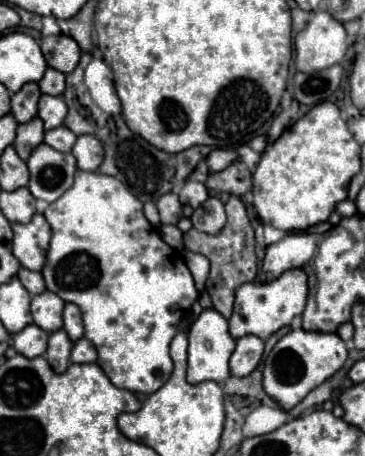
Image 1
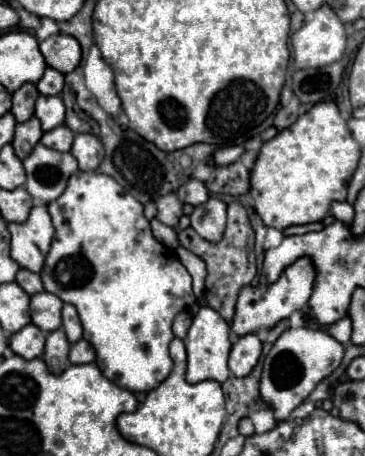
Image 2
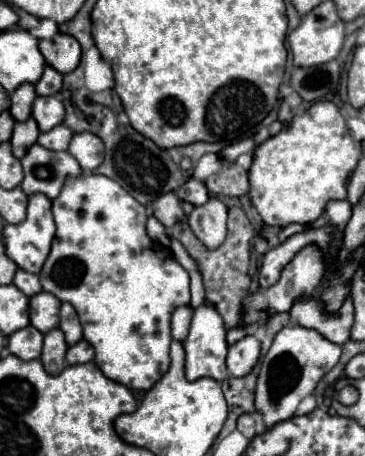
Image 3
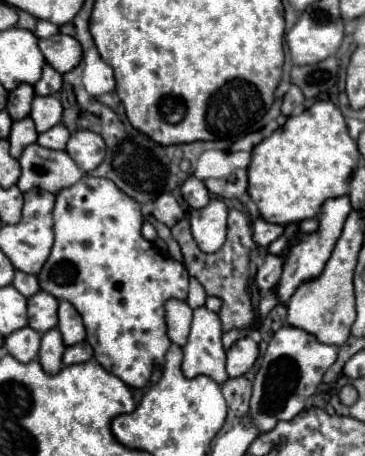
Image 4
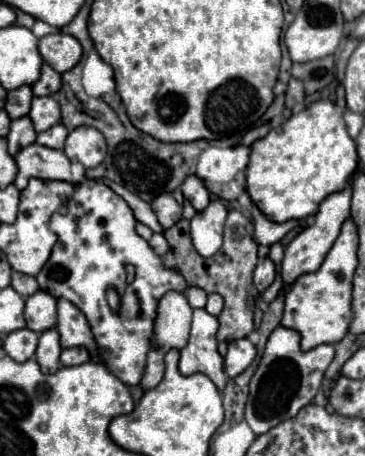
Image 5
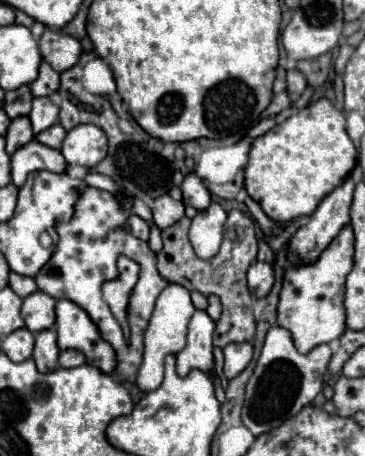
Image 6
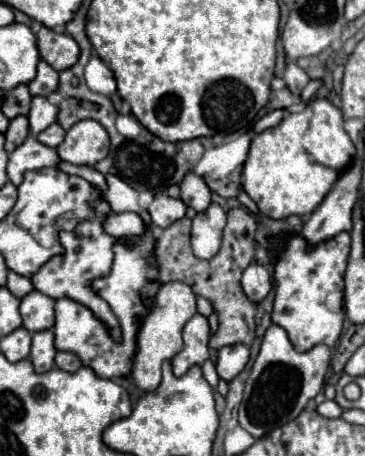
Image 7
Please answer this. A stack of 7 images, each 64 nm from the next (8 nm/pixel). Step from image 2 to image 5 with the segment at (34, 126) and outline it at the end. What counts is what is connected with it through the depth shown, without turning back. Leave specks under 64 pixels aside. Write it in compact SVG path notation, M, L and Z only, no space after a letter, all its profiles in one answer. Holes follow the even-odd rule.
M24 116L20 120L12 120L10 134L8 134L6 140L8 140L8 152L12 156L16 156L22 148L32 144L36 140L36 132L34 132L34 126L32 126L32 120L28 116Z

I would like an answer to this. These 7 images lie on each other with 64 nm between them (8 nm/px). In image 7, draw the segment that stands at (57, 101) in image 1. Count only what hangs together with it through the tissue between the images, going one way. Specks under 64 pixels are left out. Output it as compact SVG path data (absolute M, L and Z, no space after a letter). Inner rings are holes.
M34 96L32 98L32 110L28 114L30 120L30 134L38 136L42 130L46 130L50 124L56 122L58 108L52 106L44 96Z

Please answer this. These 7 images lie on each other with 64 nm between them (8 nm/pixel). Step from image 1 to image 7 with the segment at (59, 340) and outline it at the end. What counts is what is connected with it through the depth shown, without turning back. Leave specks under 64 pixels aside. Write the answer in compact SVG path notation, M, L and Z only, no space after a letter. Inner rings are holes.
M42 330L36 332L32 336L32 352L30 352L30 360L34 364L36 372L48 372L54 368L54 356L56 356L56 348L54 348L54 332L52 330Z

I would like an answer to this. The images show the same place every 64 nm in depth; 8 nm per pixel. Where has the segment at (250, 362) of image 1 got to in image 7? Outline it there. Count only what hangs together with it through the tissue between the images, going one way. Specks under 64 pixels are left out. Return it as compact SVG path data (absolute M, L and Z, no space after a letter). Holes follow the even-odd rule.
M246 344L224 346L222 350L218 350L218 364L216 364L218 376L230 382L234 376L238 376L244 370L248 358L250 358L250 348Z

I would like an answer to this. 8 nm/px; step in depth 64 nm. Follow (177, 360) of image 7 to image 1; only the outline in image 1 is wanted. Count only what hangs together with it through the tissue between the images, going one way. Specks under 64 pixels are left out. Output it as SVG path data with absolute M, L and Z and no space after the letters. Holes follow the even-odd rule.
M204 310L198 320L190 326L190 346L188 346L188 382L198 384L204 380L224 382L230 376L228 360L234 352L236 340L228 332L228 320L216 310Z

